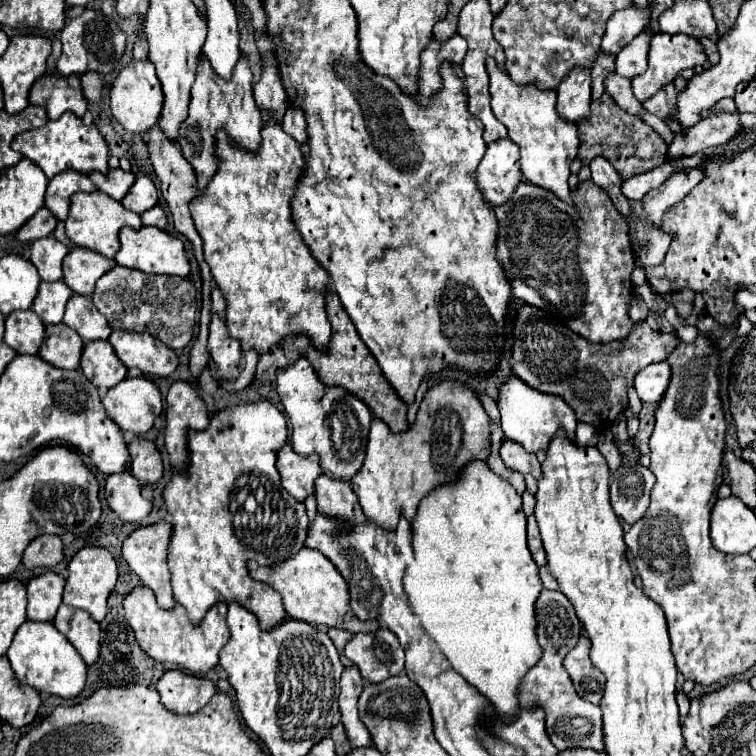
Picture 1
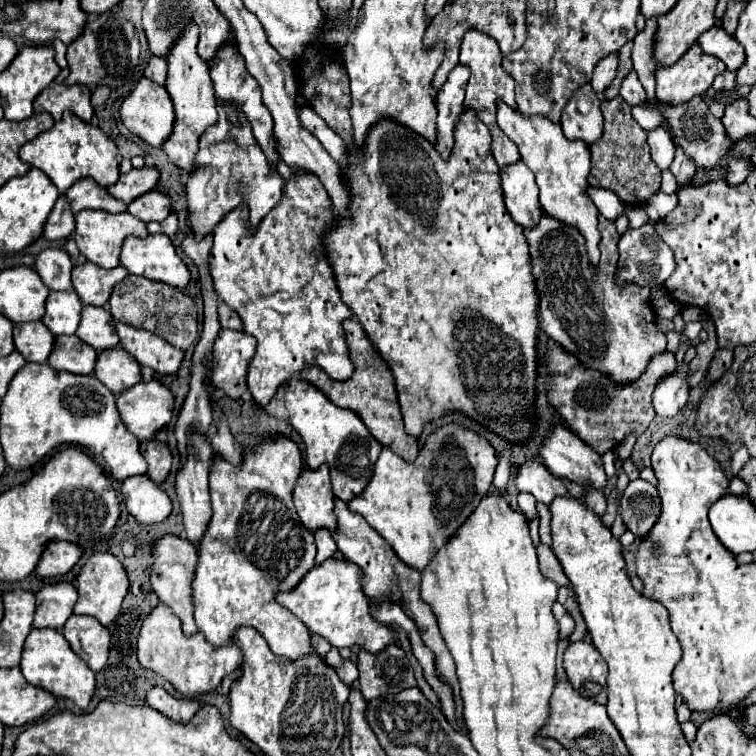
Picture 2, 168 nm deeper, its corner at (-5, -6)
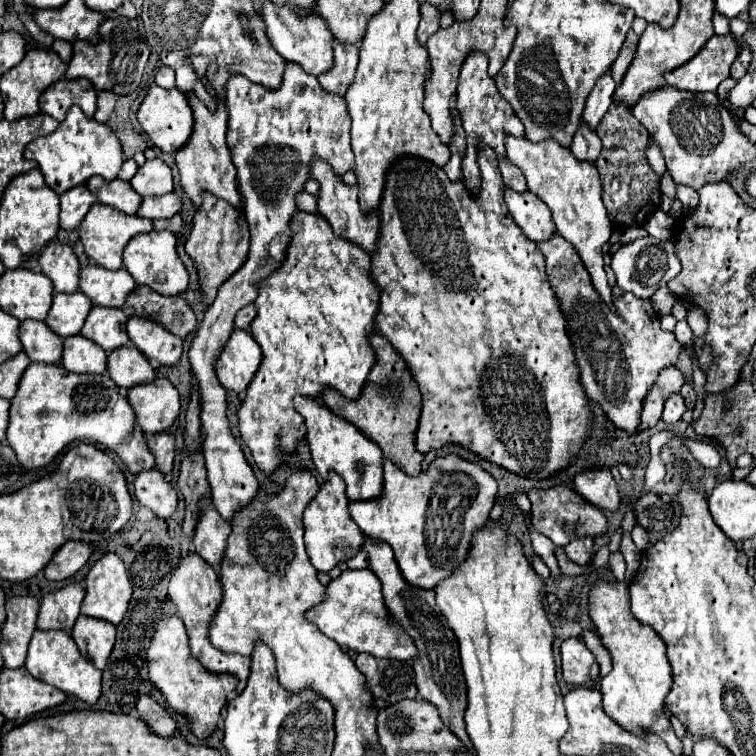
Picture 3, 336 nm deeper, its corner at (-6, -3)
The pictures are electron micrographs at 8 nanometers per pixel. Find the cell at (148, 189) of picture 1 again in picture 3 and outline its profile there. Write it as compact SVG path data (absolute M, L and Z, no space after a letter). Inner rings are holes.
M164 193L158 197L144 197L142 205L138 209L138 217L146 219L170 219L180 211L180 197L176 193Z

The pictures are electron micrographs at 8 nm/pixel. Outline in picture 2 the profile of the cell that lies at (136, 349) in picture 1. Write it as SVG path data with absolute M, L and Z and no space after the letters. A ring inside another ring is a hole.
M117 324L117 334L121 338L121 346L141 364L151 366L157 374L175 374L183 362L183 352L173 348L161 336L153 336L153 332L129 328L127 324Z

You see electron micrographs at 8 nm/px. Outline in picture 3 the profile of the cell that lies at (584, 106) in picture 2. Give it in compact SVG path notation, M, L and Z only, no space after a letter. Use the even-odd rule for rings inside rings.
M580 121L570 149L572 149L574 157L578 157L582 161L596 161L596 157L602 149L602 143L600 143L598 133L590 125L586 121Z

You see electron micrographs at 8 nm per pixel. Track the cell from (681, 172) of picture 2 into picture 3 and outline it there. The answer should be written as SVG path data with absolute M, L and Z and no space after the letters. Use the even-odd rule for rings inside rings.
M676 185L676 195L684 205L684 213L690 213L690 209L694 209L694 205L698 203L698 193L688 185L680 185L680 187Z

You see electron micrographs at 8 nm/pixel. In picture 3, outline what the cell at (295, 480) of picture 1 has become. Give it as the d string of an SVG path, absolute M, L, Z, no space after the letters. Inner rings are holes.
M334 471L328 473L328 481L318 489L318 493L310 499L310 503L304 509L304 541L306 541L306 553L312 561L312 565L326 573L336 563L346 561L354 557L364 541L364 533L358 529L358 525L352 521L348 513L348 499L344 493L344 481Z

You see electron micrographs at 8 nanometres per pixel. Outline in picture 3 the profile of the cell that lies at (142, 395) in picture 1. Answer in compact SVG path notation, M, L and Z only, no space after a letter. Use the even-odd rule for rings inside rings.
M166 377L154 379L146 385L136 385L128 389L126 397L146 435L166 431L180 413L180 393Z

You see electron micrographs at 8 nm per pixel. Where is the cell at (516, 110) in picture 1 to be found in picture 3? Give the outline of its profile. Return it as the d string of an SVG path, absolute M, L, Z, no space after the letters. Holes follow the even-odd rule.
M506 135L506 155L514 165L524 171L528 189L550 207L556 231L576 247L582 263L592 273L590 277L600 297L608 305L612 305L612 291L606 281L606 271L602 263L602 245L610 239L612 221L608 219L606 207L602 203L602 185L598 179L596 165L588 161L578 161L570 153L570 149L562 147L556 139L532 143L526 137Z

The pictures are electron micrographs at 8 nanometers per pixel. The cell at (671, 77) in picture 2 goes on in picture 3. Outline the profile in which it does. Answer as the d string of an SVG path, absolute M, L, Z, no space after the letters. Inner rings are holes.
M714 35L690 61L674 71L666 71L666 85L682 91L716 91L730 75L738 47L732 35Z

